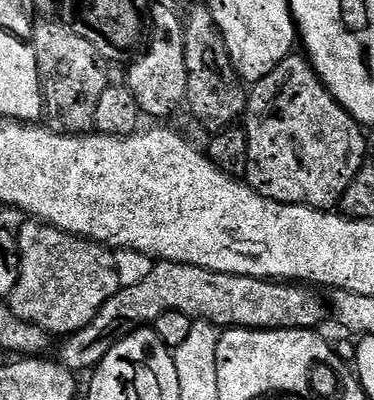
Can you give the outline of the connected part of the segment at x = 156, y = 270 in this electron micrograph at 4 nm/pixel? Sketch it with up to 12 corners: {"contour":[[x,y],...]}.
{"contour":[[157,261],[67,335],[91,371],[166,312],[217,328],[316,330],[312,288]]}

